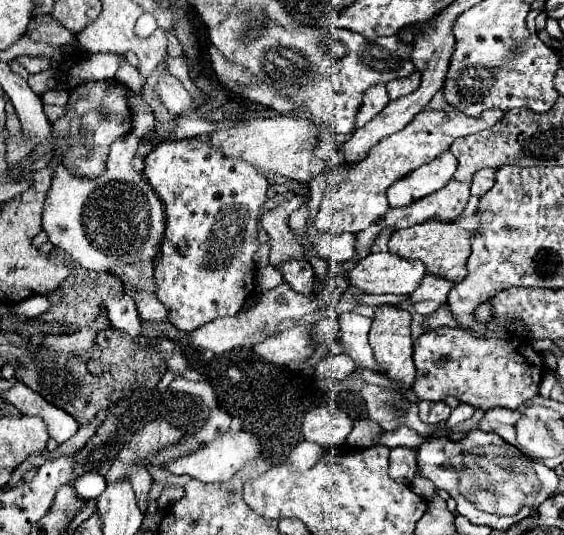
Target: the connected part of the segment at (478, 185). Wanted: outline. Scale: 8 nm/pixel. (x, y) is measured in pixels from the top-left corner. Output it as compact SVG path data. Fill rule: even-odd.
M483 168L473 176L471 182L471 194L473 196L483 196L491 186L495 184L495 170L493 168Z

